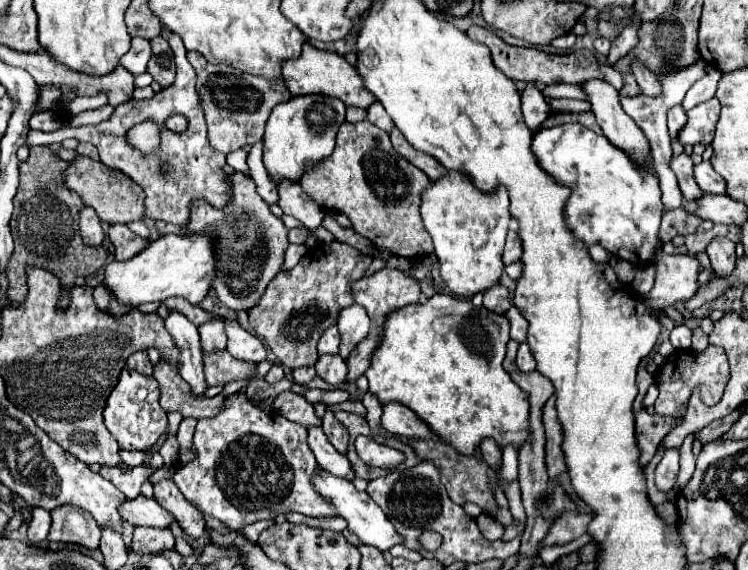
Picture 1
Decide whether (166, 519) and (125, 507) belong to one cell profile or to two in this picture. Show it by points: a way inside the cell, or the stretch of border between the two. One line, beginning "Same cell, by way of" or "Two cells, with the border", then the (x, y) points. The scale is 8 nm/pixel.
Same cell, by way of (146, 510)

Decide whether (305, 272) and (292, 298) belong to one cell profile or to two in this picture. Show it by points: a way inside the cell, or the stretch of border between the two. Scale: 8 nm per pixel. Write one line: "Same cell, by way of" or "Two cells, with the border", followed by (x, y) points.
Same cell, by way of (304, 287)

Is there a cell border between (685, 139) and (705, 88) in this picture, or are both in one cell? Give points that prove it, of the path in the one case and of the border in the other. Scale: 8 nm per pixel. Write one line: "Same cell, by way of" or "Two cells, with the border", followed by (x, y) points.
Two cells, with the border (686, 112), (689, 111), (691, 108), (696, 107), (696, 105), (699, 105), (700, 103), (705, 103), (706, 101), (712, 99), (712, 97), (715, 97)

